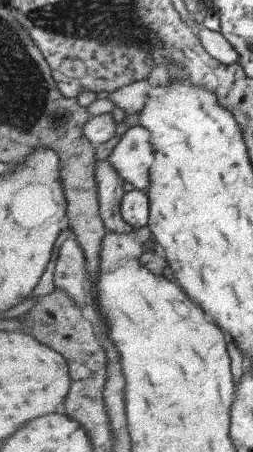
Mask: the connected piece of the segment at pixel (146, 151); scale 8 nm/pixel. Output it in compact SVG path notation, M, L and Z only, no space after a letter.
M133 126L121 137L107 160L135 188L149 190L151 167L155 163L153 134L145 126Z

